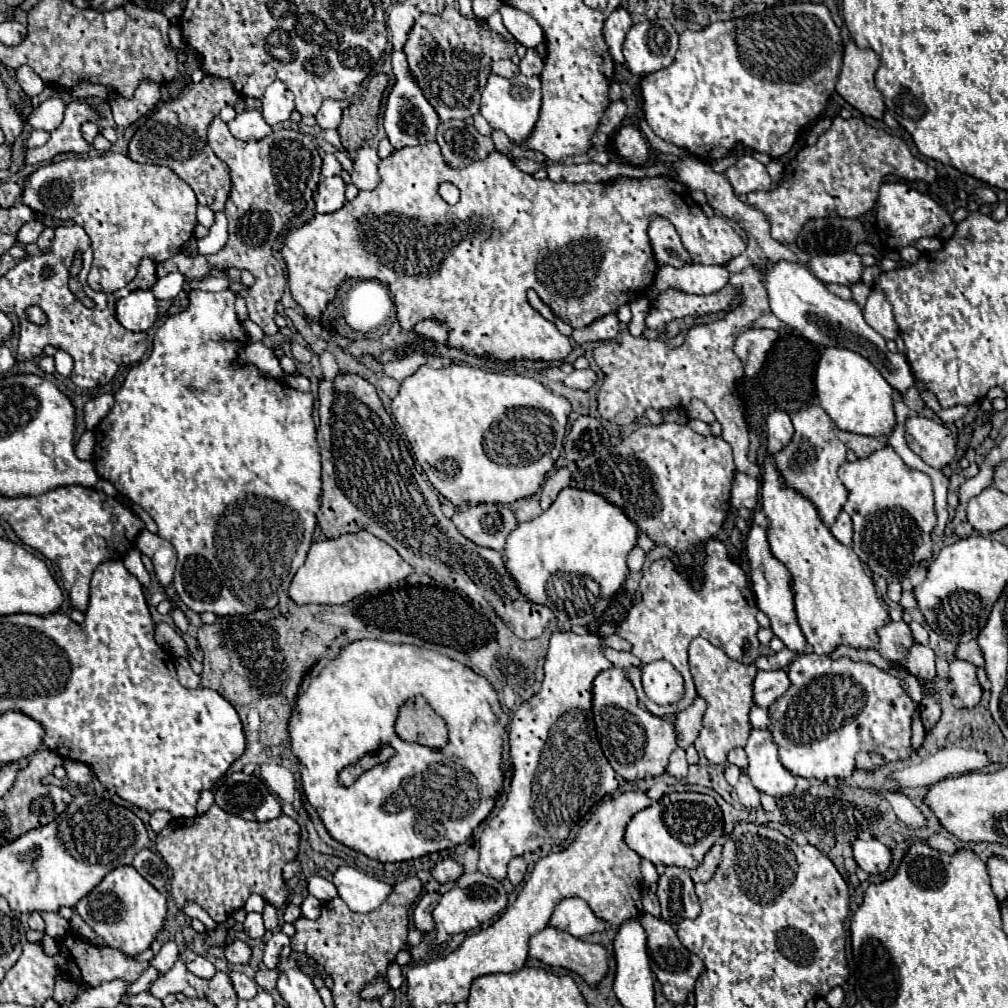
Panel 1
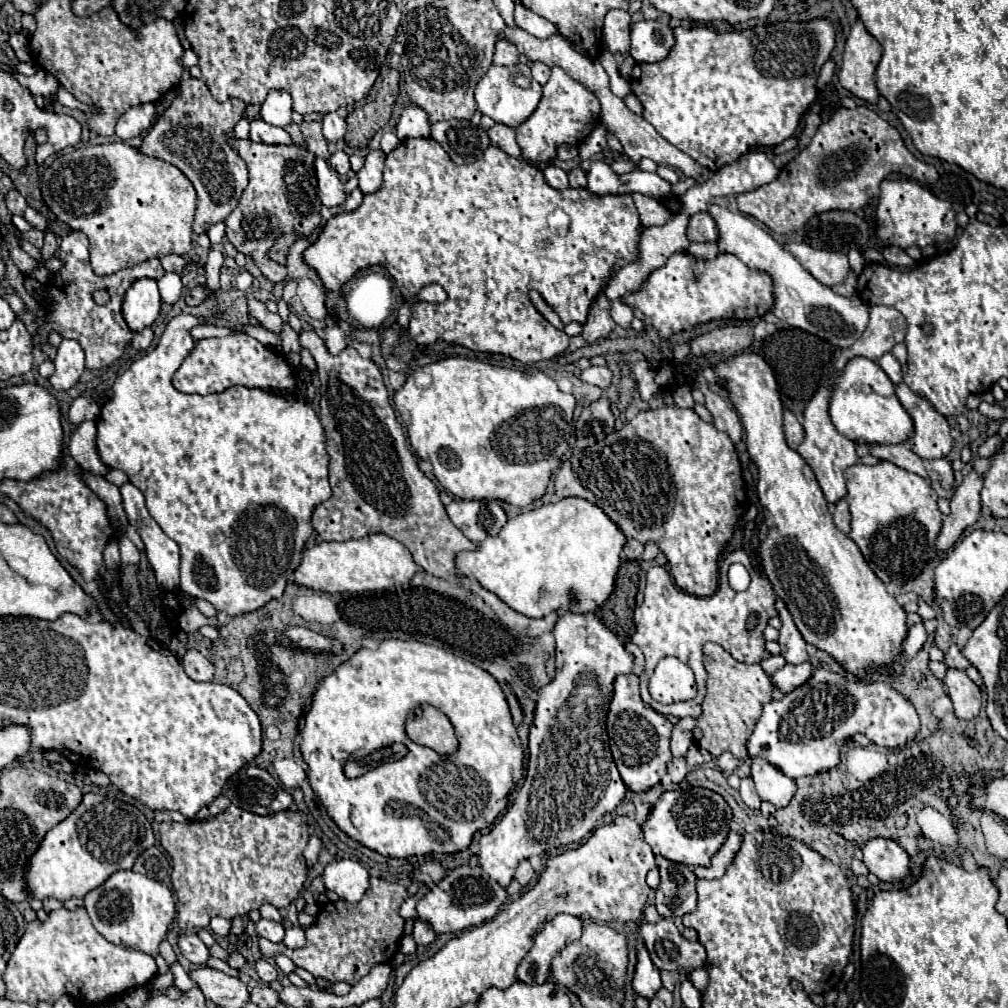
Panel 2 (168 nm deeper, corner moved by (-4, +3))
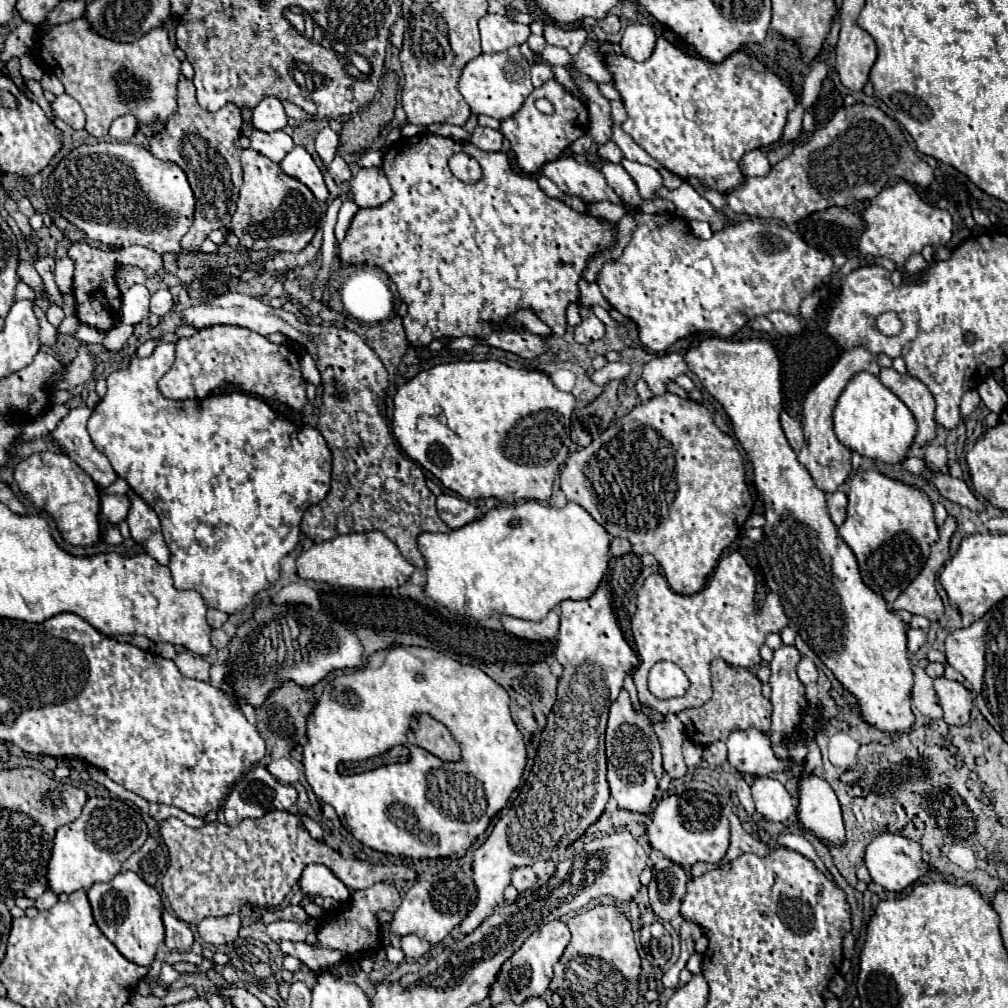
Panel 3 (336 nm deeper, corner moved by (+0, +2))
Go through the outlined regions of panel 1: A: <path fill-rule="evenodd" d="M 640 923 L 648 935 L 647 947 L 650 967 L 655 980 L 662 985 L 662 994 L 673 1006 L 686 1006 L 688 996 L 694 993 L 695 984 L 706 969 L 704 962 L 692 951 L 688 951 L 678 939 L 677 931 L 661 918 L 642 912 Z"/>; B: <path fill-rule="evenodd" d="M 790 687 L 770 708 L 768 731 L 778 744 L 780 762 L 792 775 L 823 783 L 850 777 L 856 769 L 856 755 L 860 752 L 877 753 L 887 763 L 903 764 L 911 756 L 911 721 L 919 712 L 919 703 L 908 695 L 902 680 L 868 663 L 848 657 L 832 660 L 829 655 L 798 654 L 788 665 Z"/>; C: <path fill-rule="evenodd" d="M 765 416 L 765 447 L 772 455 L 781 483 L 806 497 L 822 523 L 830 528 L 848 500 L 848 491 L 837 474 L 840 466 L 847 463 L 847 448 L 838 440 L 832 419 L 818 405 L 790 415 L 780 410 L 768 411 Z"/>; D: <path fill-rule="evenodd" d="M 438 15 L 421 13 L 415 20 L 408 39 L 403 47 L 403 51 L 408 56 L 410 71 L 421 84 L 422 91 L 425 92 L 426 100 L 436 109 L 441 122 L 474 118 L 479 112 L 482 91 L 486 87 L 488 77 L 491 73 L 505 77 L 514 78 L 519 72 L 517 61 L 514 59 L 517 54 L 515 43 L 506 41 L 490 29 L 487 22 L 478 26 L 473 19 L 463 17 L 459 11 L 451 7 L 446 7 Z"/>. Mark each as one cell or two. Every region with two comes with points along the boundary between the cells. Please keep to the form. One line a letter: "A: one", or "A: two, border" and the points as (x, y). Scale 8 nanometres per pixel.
A: one
B: one
C: two, border (790, 415), (789, 419), (792, 423), (793, 434), (781, 449), (772, 455)
D: two, border (513, 58), (501, 58), (494, 61), (491, 64), (491, 72)

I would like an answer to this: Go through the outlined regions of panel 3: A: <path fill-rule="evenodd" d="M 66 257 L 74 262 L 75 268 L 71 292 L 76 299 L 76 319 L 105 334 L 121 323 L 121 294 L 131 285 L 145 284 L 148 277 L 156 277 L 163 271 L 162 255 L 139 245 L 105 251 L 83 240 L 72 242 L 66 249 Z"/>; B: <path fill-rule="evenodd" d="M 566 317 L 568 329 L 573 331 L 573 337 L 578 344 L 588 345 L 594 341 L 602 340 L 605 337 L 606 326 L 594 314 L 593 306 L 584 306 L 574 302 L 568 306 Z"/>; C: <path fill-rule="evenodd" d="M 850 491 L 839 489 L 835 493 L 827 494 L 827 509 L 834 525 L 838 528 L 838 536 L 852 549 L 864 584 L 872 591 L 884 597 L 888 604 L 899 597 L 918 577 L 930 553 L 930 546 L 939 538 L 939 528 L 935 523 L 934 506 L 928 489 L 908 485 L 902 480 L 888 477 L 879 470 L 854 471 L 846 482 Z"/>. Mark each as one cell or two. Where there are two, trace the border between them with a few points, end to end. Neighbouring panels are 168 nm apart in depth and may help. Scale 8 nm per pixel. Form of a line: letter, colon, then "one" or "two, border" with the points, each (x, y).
A: two, border (147, 277), (137, 266), (123, 266), (115, 274), (115, 282), (122, 292)
B: two, border (579, 304), (580, 321), (575, 327), (570, 329)
C: two, border (846, 491), (846, 514), (841, 524), (837, 527)

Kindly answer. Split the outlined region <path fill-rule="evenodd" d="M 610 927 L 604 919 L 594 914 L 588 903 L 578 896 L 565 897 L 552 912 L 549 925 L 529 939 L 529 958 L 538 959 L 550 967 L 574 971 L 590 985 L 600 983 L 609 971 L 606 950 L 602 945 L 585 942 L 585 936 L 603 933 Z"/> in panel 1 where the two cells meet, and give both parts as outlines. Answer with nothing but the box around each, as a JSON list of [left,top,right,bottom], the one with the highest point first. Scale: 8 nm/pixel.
[[549,896,610,939],[529,924,609,986]]

